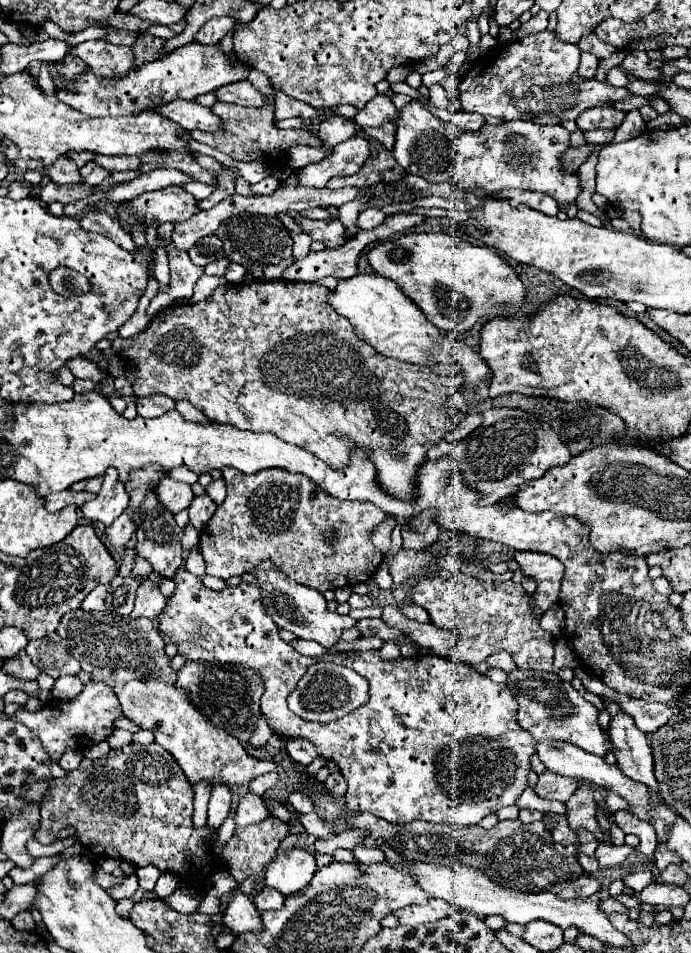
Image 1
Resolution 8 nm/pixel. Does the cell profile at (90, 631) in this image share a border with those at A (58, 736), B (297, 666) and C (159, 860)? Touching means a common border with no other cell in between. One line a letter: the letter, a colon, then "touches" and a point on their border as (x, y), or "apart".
A: touches (114, 693)
B: touches (158, 630)
C: touches (176, 761)

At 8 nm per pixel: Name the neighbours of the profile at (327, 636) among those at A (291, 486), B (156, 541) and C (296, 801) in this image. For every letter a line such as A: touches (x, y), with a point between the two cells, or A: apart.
A: touches (287, 575)
B: apart
C: apart

